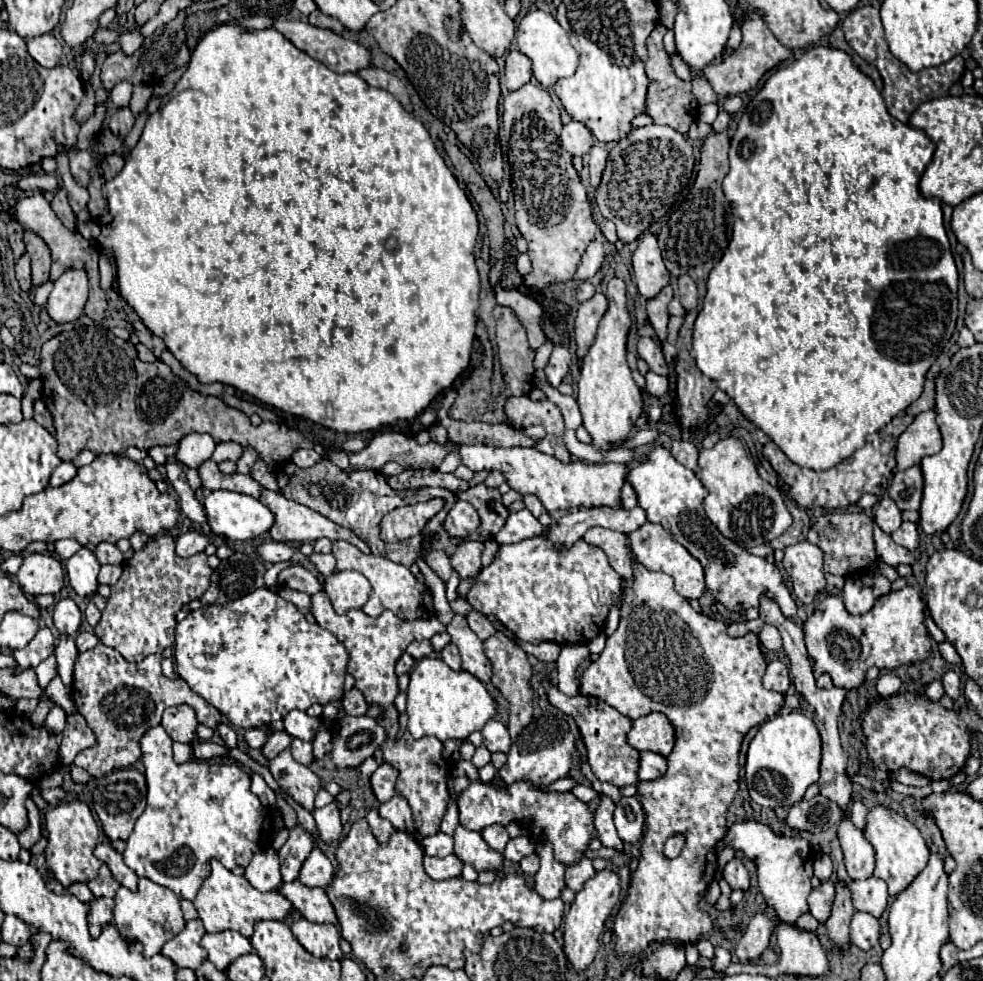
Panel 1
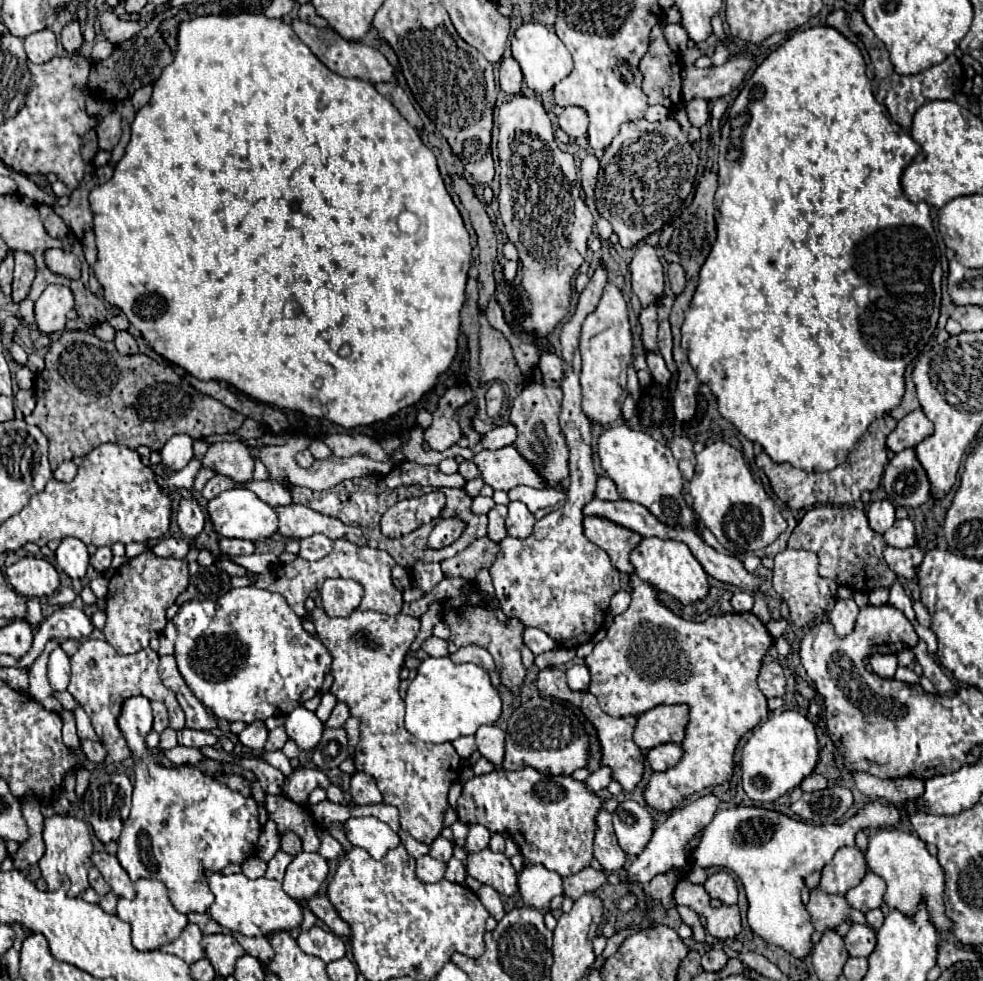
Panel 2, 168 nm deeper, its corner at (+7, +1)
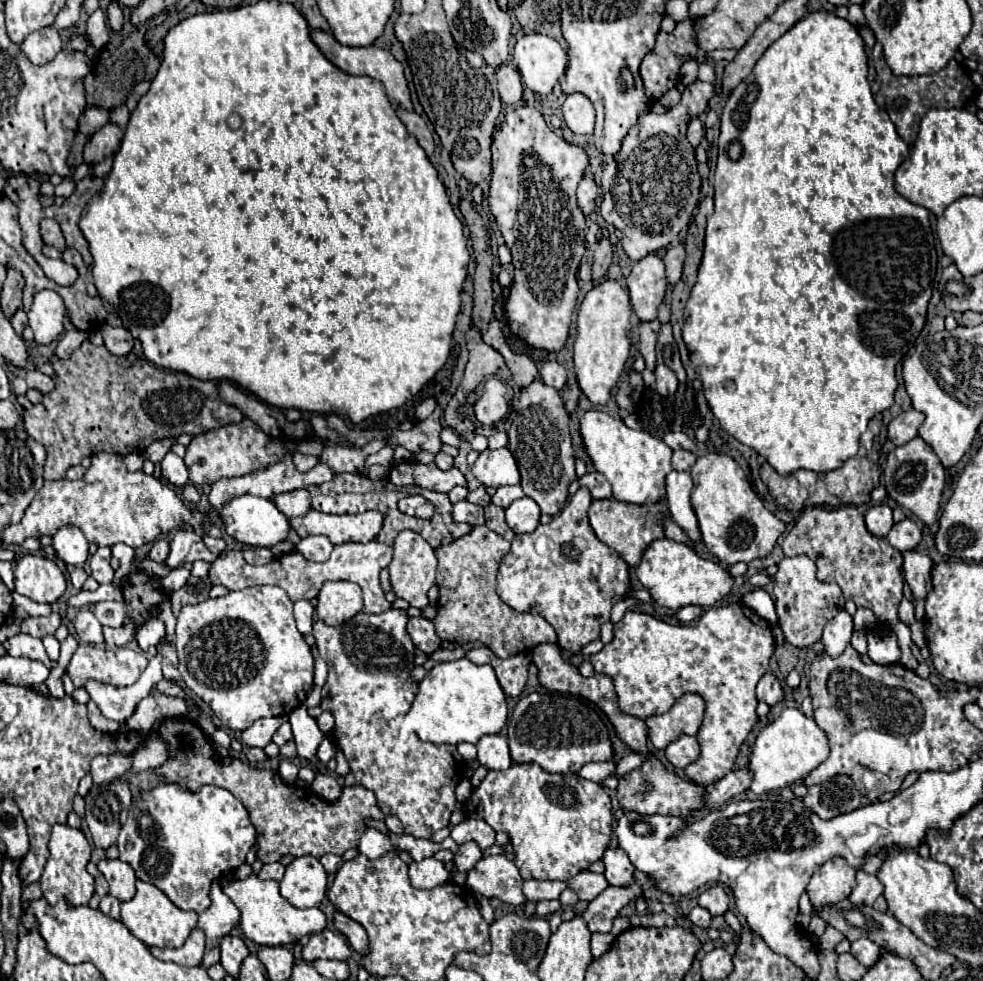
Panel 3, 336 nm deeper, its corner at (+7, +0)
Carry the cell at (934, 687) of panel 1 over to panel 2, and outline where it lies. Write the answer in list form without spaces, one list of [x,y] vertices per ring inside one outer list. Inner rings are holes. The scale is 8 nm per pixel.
[[[899,666],[897,672],[895,672],[895,680],[901,680],[901,682],[907,682],[907,684],[919,684],[919,676],[909,670],[907,666]]]

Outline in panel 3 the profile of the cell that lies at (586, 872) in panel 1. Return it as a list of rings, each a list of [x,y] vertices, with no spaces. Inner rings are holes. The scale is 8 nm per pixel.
[[[583,871],[577,877],[567,881],[567,887],[577,895],[579,901],[593,901],[605,887],[607,887],[607,879],[605,875],[597,875],[591,871]]]

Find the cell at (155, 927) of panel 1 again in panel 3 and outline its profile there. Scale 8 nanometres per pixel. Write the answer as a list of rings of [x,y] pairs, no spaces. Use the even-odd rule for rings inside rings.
[[[137,881],[135,897],[121,903],[121,921],[133,937],[137,937],[149,947],[181,947],[187,935],[197,927],[197,913],[175,907],[161,889],[151,883]]]

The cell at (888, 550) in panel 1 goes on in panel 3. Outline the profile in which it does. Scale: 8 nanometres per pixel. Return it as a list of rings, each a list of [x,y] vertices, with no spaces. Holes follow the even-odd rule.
[[[919,551],[903,553],[903,575],[915,597],[925,597],[931,591],[931,565],[933,561]]]

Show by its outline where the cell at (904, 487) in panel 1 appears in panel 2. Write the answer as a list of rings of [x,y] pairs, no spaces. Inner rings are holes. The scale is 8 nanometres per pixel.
[[[913,448],[891,458],[883,474],[883,486],[889,500],[897,506],[921,506],[931,498],[931,482]]]

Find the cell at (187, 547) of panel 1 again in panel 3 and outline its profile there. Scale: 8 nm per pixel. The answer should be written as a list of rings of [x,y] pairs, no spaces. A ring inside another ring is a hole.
[[[159,539],[159,541],[153,543],[153,547],[151,547],[151,551],[149,551],[149,559],[159,561],[159,563],[165,563],[167,557],[169,557],[169,551],[171,551],[171,549],[169,549],[169,541]]]

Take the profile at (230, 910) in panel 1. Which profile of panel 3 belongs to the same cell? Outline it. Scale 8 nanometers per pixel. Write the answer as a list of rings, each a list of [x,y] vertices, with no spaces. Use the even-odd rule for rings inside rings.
[[[251,875],[247,879],[235,879],[223,885],[221,889],[241,911],[239,925],[245,937],[257,945],[289,945],[305,935],[323,931],[327,925],[327,919],[321,913],[321,909],[297,909],[291,903],[287,903],[279,893],[277,881],[261,881],[257,875]]]

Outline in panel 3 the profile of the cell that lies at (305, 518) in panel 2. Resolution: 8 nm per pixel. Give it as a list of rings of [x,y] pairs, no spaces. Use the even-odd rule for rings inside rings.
[[[311,509],[301,517],[291,517],[289,525],[299,537],[325,535],[333,545],[347,541],[369,543],[381,531],[383,515],[379,511],[367,511],[361,515],[325,515]]]

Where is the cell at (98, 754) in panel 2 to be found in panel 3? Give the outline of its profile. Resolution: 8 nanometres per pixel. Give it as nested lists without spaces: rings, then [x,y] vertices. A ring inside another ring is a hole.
[[[123,753],[93,757],[91,761],[93,783],[105,783],[121,777],[131,767],[131,763],[133,763],[133,755],[123,755]]]

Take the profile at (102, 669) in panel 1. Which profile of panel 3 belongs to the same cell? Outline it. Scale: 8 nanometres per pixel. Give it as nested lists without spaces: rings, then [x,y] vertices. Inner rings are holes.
[[[81,643],[79,649],[75,651],[75,655],[71,657],[71,663],[67,667],[67,675],[71,677],[75,687],[85,687],[85,683],[89,679],[101,681],[105,685],[113,685],[113,687],[127,687],[133,685],[139,675],[145,671],[147,667],[147,657],[143,653],[137,653],[131,647],[117,647],[117,649],[107,649],[103,645],[87,645]]]

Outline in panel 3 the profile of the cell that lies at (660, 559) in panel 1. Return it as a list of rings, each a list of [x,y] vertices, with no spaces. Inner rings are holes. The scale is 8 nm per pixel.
[[[667,537],[655,539],[645,549],[641,563],[637,567],[637,577],[659,605],[675,611],[685,605],[699,605],[699,607],[715,605],[721,597],[725,597],[731,591],[733,585],[731,575],[717,563],[699,557],[691,547],[675,543]]]

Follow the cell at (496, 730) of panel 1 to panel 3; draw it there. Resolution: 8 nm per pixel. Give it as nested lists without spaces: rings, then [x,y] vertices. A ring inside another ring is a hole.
[[[483,735],[477,741],[477,759],[483,767],[487,769],[507,769],[511,765],[511,757],[509,757],[509,747],[507,747],[507,737],[503,735]]]

